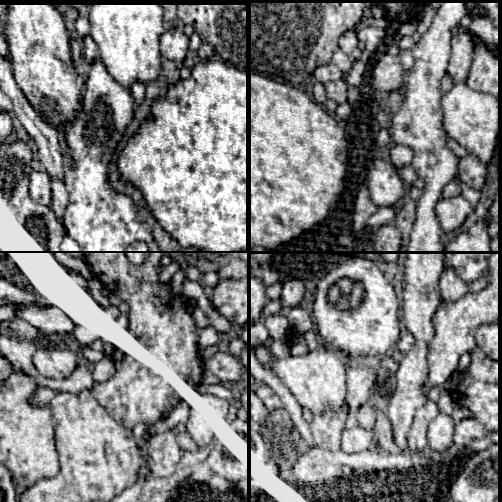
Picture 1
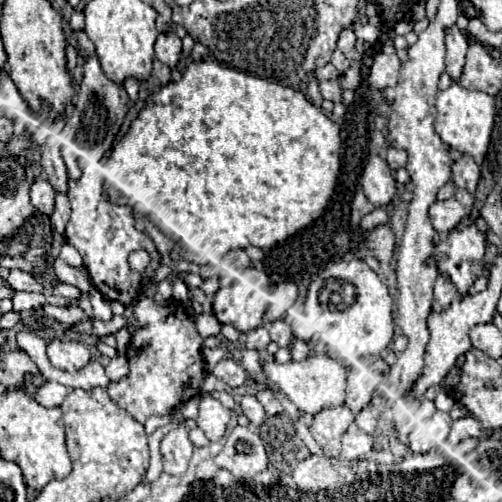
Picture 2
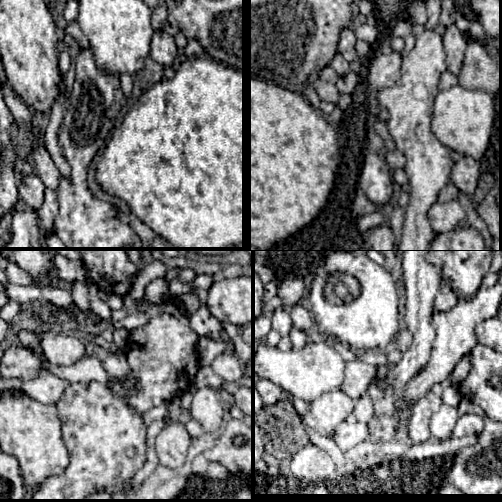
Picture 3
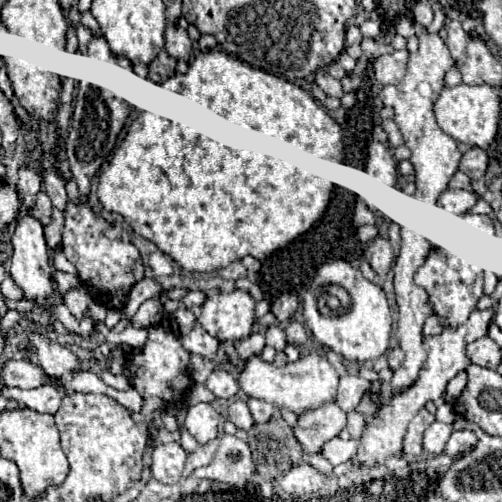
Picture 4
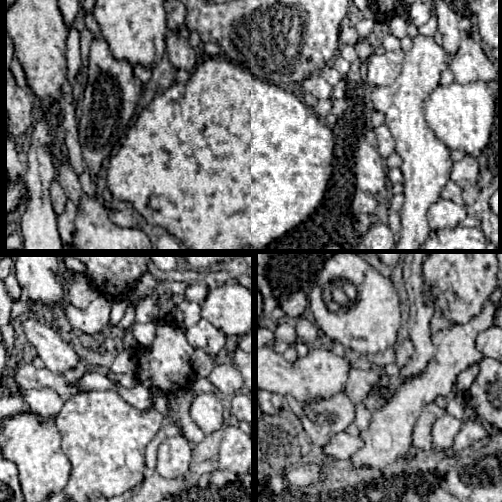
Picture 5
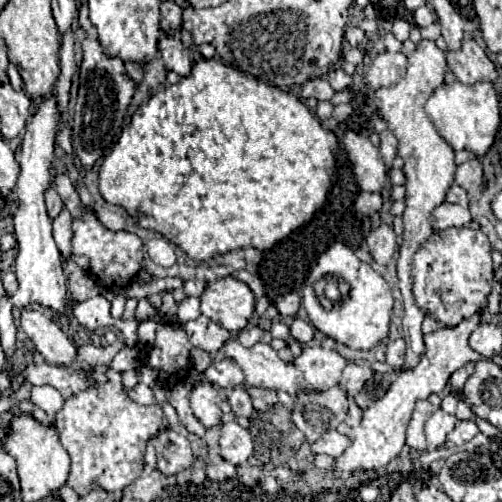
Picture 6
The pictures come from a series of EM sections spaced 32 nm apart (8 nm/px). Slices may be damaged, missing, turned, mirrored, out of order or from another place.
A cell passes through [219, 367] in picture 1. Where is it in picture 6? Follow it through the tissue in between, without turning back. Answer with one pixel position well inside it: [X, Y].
[226, 373]

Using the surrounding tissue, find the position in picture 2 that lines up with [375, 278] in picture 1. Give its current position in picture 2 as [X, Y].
[369, 279]

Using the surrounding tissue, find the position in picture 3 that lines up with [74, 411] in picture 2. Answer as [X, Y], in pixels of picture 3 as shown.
[71, 404]

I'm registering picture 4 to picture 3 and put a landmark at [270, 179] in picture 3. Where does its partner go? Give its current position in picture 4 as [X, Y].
[271, 188]

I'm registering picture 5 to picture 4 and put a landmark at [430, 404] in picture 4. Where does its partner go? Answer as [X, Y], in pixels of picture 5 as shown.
[440, 397]

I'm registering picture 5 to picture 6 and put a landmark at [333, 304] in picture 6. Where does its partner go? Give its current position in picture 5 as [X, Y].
[339, 306]

